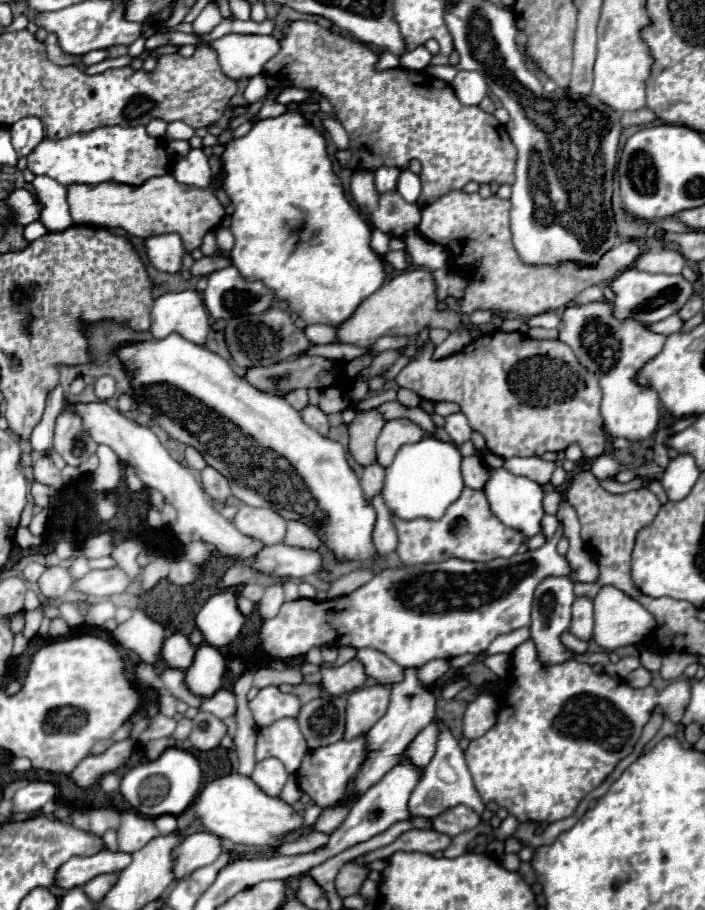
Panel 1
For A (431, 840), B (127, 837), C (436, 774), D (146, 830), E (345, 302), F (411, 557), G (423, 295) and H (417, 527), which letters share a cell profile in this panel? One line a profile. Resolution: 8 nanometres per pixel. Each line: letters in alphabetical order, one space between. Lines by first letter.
A
B D
C
E
F H
G

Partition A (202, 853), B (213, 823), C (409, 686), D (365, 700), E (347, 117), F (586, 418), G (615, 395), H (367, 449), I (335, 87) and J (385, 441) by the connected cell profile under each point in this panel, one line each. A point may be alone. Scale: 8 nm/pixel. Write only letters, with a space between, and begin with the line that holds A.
A
B
C
D
E I
F
G
H
J

